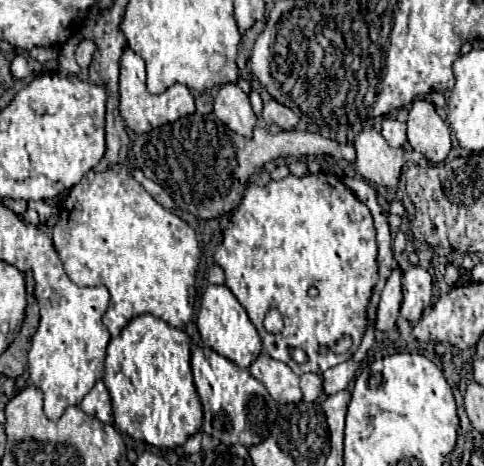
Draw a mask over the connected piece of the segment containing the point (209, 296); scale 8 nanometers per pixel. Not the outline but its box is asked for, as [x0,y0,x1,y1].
[196,285,260,369]

